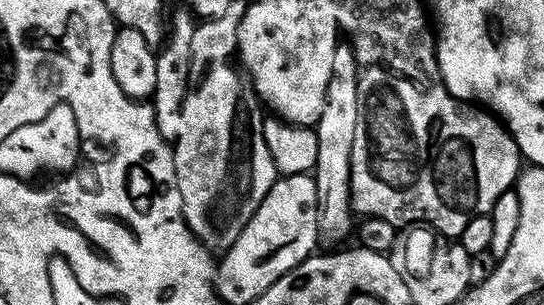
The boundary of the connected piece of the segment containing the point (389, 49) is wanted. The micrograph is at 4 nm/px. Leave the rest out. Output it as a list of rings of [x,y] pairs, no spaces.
[[[362,30],[362,34],[358,34],[358,38],[349,38],[348,42],[349,45],[353,46],[354,59],[358,62],[358,87],[356,88],[358,115],[356,116],[356,136],[352,140],[352,156],[350,157],[350,201],[353,209],[357,211],[357,213],[359,210],[362,214],[371,214],[372,217],[379,218],[382,222],[391,222],[394,228],[405,228],[411,224],[425,224],[437,231],[439,235],[454,234],[454,236],[460,236],[464,232],[464,228],[470,218],[475,218],[478,214],[489,214],[490,209],[496,204],[498,197],[515,185],[520,173],[520,165],[518,166],[518,162],[520,163],[520,155],[518,153],[518,145],[514,143],[514,137],[510,135],[510,131],[506,129],[505,125],[503,125],[495,115],[487,112],[485,109],[479,108],[477,105],[462,102],[446,91],[446,87],[442,85],[442,77],[438,74],[436,38],[432,30]]]

